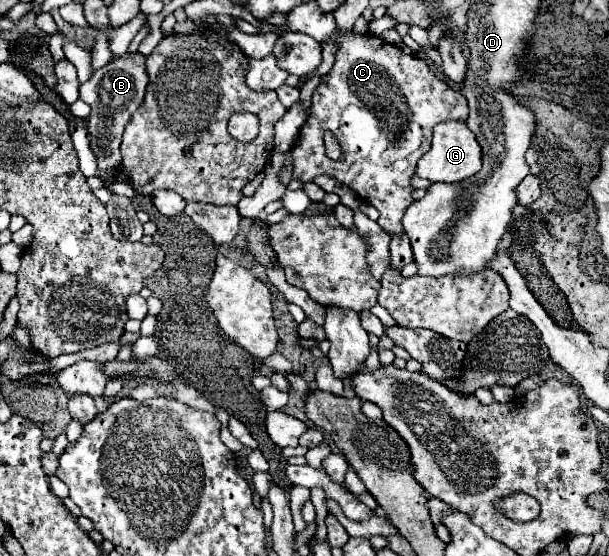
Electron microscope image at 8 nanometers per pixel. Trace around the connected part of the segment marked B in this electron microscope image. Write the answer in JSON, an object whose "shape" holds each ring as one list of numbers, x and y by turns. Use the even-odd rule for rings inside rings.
{"shape":[[125,53,121,57,115,57,105,67,93,71,91,79,81,85,81,99,91,105,93,115,87,117,87,131,89,131,89,145,97,155,99,163,99,177,105,181,113,181,115,169,121,165,121,135,125,125,129,123,129,117,141,107,145,99,145,89,149,83,149,75,145,69,145,55,137,53]]}

